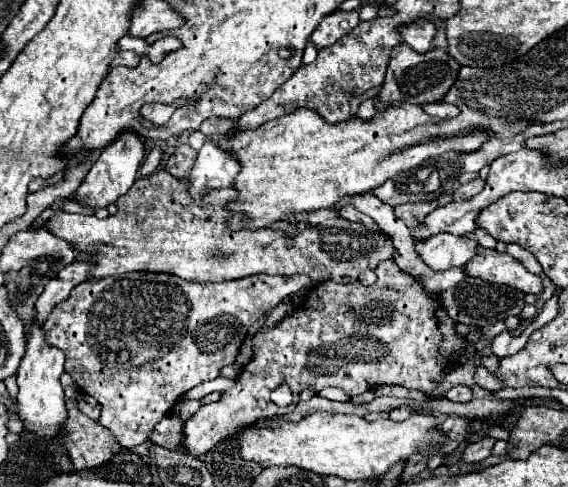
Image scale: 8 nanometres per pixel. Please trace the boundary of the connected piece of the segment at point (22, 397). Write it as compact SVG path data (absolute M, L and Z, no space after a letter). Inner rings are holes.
M39 321L31 323L31 331L27 335L27 345L25 345L25 355L17 371L17 385L19 385L17 401L19 401L19 417L23 419L25 429L41 437L55 437L67 417L65 395L59 383L59 377L65 373L63 363L65 363L63 351L47 343L47 331L43 331L43 325Z

